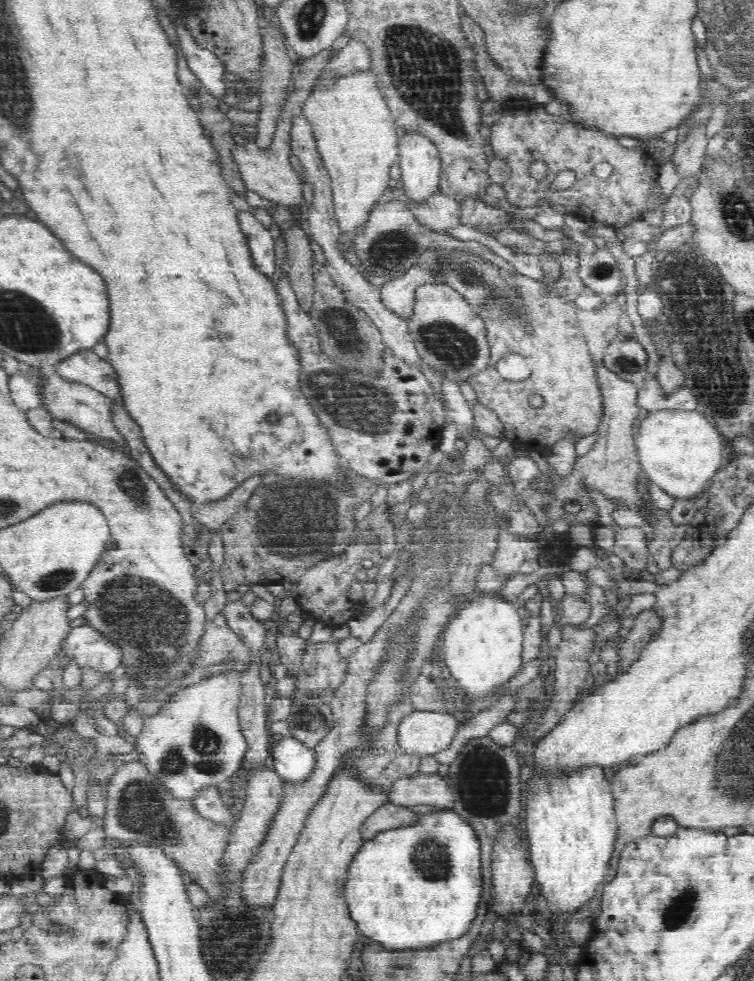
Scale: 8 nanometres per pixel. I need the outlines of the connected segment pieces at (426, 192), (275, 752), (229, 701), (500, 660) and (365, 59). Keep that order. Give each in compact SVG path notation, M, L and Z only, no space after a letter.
M401 132L398 142L403 191L413 202L424 202L440 186L441 160L436 145L417 132Z
M283 737L272 750L272 767L284 784L288 781L304 781L314 764L313 749L294 737Z
M228 671L224 674L216 674L216 676L210 676L194 686L188 686L184 688L182 692L178 692L174 696L174 700L161 707L160 714L152 716L152 718L146 718L144 726L142 726L140 734L135 741L135 750L140 756L139 761L147 768L150 773L150 777L160 781L160 785L164 785L164 789L171 790L172 794L175 794L179 800L194 800L200 790L208 788L210 786L220 785L221 782L228 781L228 778L234 776L234 772L242 766L242 762L247 754L247 740L244 738L240 728L238 728L238 702L242 700L242 679L238 680L238 675L242 674L239 671Z
M478 593L463 605L446 624L442 632L438 660L450 670L452 676L460 682L460 686L472 696L490 696L496 688L508 682L522 666L522 624L524 619L518 615L518 610L511 600L502 599L494 593Z
M350 40L348 44L339 49L336 56L330 59L327 68L318 79L329 81L336 73L350 73L358 69L369 69L371 52L366 44L360 40Z

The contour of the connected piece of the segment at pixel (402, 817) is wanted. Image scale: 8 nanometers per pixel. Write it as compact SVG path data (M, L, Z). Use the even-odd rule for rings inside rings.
M387 803L378 808L360 827L360 835L365 841L373 840L376 834L388 829L396 829L414 824L416 816L409 807Z

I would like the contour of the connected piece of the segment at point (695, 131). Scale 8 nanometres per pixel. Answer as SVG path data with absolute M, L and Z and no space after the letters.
M697 125L689 130L684 142L675 144L675 153L673 154L671 161L677 166L676 173L680 178L695 175L696 170L702 168L706 156L708 139L709 138L706 137L706 125Z

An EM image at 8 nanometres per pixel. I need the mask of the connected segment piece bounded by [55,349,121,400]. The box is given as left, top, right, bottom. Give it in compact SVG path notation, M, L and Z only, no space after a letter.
M82 349L56 364L56 373L70 382L88 385L108 400L121 396L119 378L110 363L98 357L93 349Z

